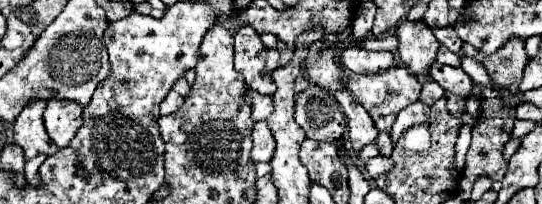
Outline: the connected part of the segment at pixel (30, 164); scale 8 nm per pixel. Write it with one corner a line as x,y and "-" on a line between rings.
34,156
34,158
30,158
30,160
26,160
26,166
24,166
24,174
26,174
26,180
28,180
28,184
32,184
32,186
38,186
40,184
40,180
38,180
38,168
40,168
40,164
46,160
46,156

